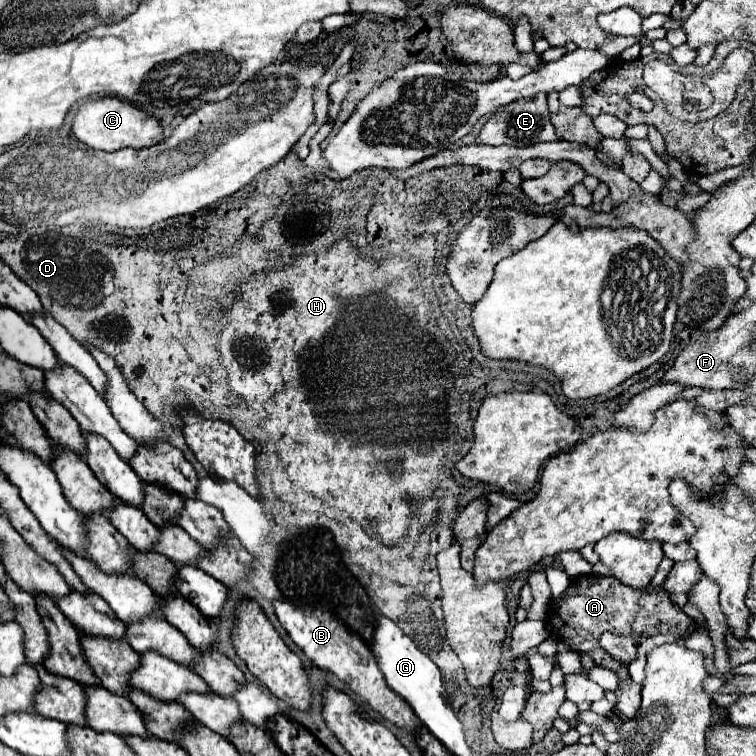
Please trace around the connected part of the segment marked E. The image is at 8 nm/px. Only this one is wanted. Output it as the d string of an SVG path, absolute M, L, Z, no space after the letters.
M538 94L534 98L520 98L514 100L506 106L502 106L498 112L494 112L484 126L480 128L478 136L476 136L476 144L490 144L490 146L498 146L498 144L508 144L508 146L532 146L538 142L552 142L558 140L554 126L550 124L550 112L546 106L546 94Z

